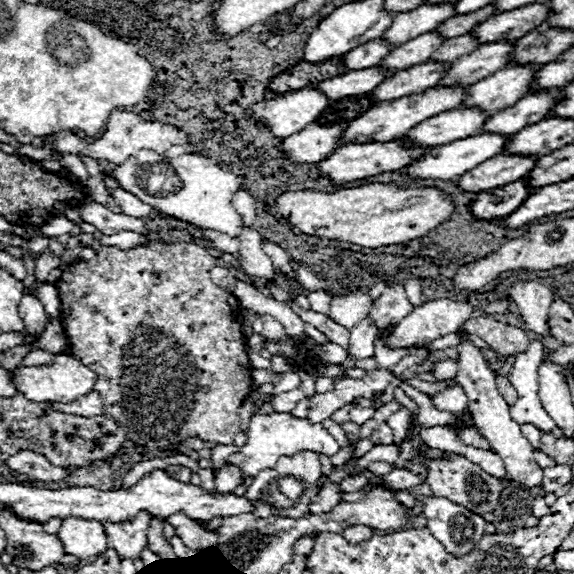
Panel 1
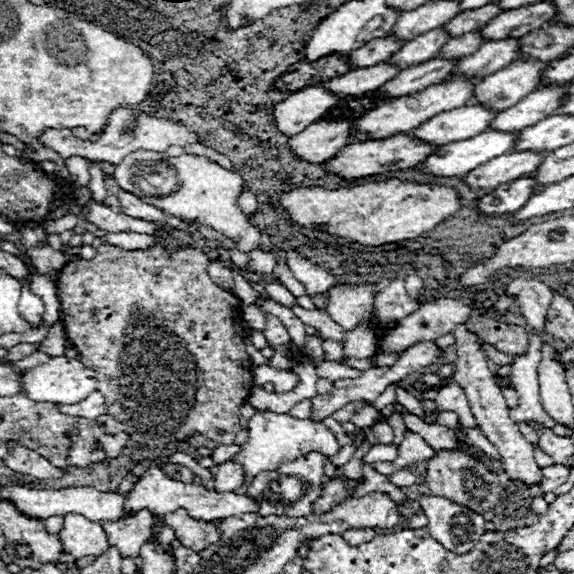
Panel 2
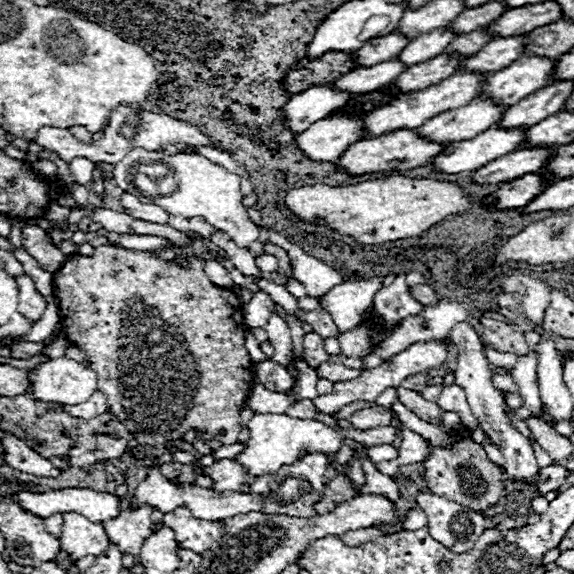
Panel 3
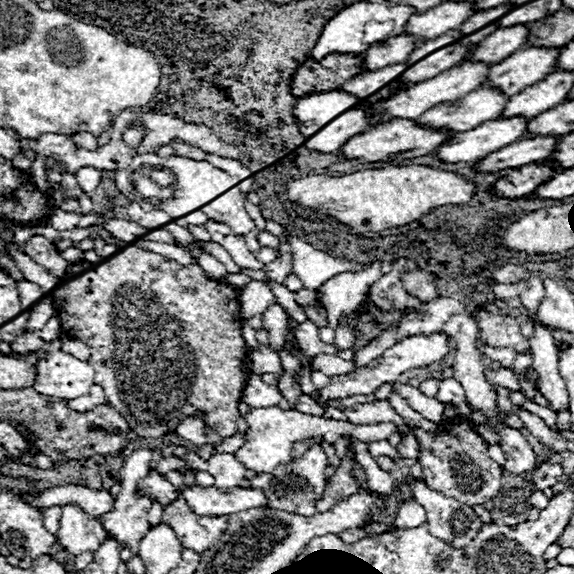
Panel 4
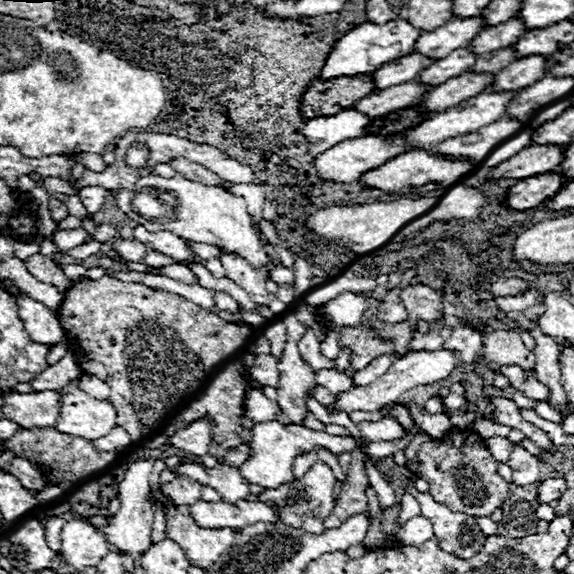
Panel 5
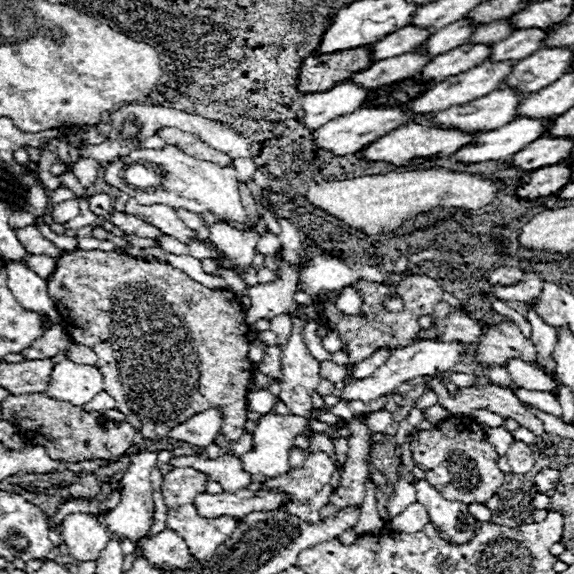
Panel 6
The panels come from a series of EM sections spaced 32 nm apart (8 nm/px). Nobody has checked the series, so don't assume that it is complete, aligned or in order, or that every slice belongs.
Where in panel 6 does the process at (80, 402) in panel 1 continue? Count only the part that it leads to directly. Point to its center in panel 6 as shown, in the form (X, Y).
(102, 402)

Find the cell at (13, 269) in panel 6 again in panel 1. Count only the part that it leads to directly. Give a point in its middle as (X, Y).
(34, 315)

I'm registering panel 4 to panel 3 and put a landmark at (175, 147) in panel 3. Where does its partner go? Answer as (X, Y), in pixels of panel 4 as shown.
(178, 151)

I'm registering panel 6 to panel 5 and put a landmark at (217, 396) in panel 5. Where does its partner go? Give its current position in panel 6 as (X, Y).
(222, 391)

